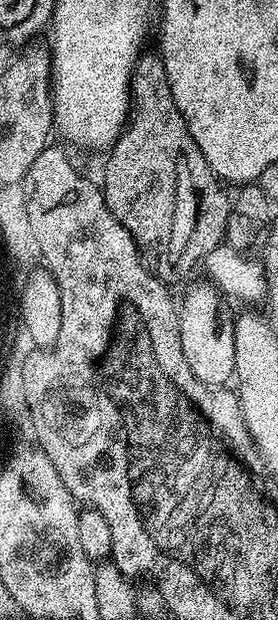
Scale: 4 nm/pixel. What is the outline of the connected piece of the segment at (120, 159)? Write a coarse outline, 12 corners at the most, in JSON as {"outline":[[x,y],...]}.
{"outline":[[163,61],[132,73],[133,113],[102,194],[161,281],[210,254],[220,196]]}

